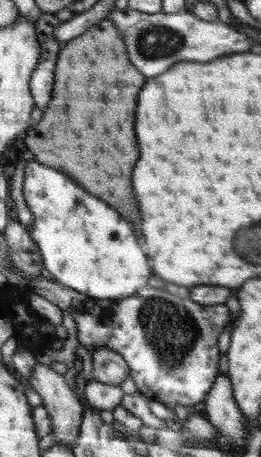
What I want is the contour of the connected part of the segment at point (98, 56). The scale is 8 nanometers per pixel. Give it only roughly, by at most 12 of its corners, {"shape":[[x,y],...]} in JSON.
{"shape":[[106,17],[60,49],[35,160],[135,225],[145,77]]}

